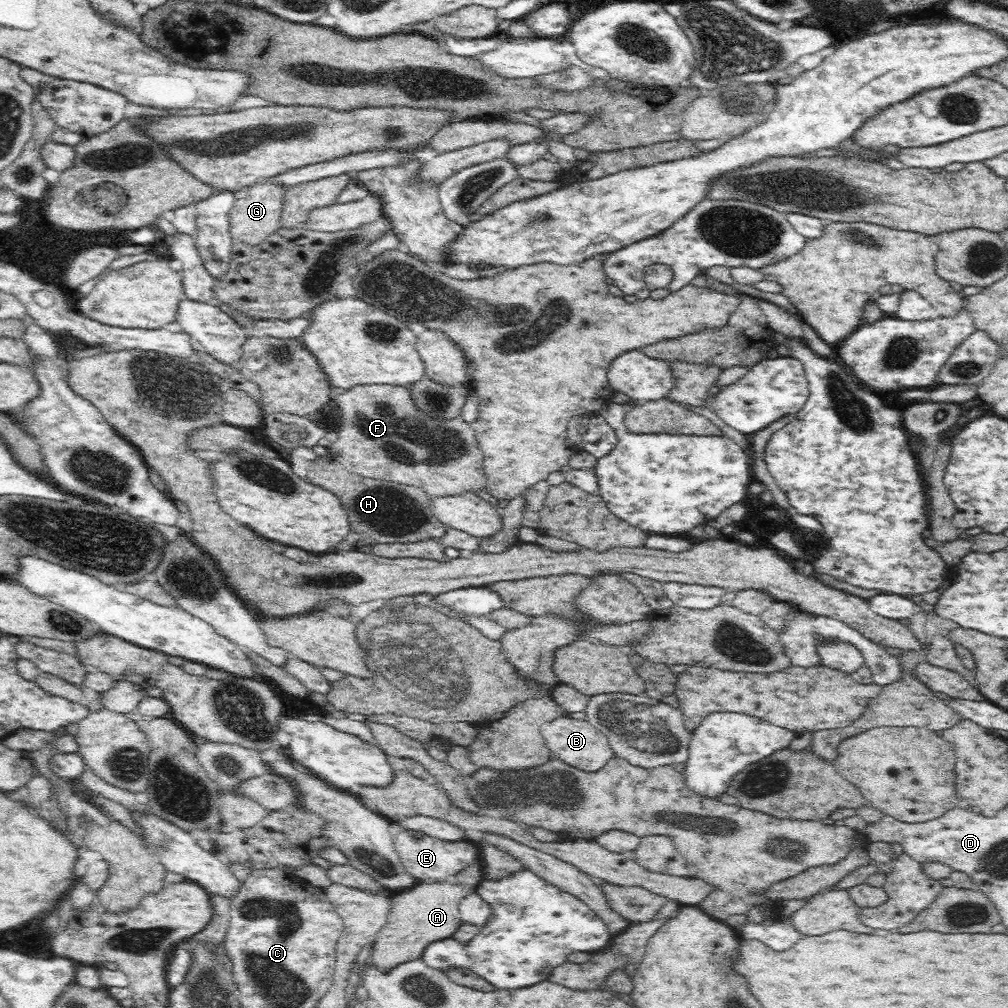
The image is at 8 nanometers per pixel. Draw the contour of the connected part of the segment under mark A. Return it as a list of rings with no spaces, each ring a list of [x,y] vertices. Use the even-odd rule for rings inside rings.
[[[446,880],[416,882],[405,891],[393,894],[387,922],[367,950],[369,960],[378,968],[388,970],[396,964],[422,956],[429,944],[450,938],[463,924],[460,901],[475,892],[473,887]]]

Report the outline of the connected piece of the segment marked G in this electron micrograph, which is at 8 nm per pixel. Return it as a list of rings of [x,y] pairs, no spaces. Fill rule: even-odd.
[[[268,182],[249,186],[240,198],[235,198],[234,207],[229,211],[230,236],[233,242],[242,243],[247,247],[255,247],[265,241],[265,238],[279,229],[278,222],[283,210],[284,190],[282,187]]]

